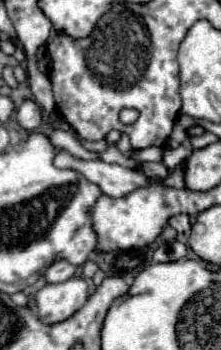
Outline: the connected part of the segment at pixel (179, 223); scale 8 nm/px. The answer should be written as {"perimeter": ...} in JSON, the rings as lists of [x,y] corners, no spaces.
{"perimeter":[[[178,214],[170,218],[170,226],[176,228],[178,232],[188,232],[190,230],[190,216],[188,214]]]}

